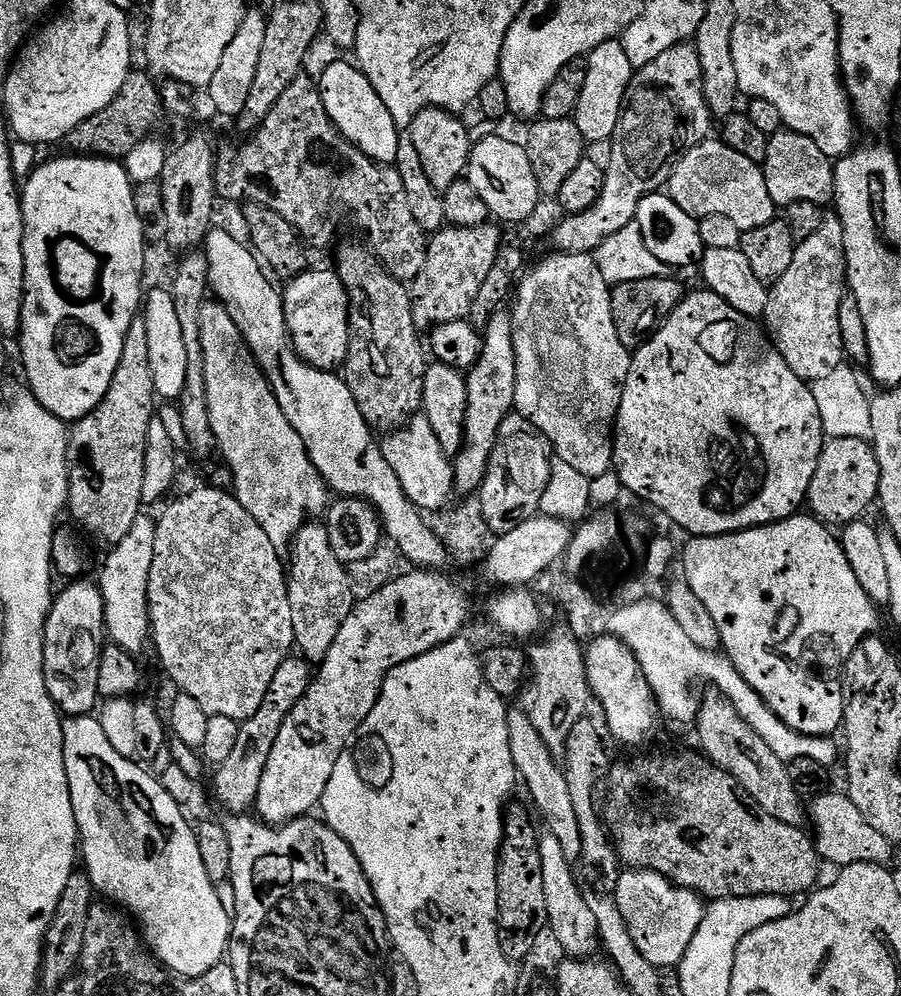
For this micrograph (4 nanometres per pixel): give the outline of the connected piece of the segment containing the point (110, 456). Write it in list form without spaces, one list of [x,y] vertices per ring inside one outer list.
[[[137,318],[132,321],[130,330],[126,334],[126,342],[122,346],[122,358],[118,362],[118,370],[114,374],[114,382],[110,382],[110,390],[106,390],[106,398],[102,398],[102,402],[94,409],[89,416],[75,421],[71,425],[68,434],[68,502],[67,511],[72,511],[72,516],[85,528],[86,531],[98,542],[111,548],[126,538],[126,534],[130,534],[130,526],[134,526],[134,522],[142,515],[142,478],[144,477],[144,459],[146,458],[146,446],[148,445],[148,431],[150,430],[150,422],[157,415],[158,397],[154,390],[154,374],[150,374],[150,349],[148,340],[146,339],[146,322],[143,318]]]

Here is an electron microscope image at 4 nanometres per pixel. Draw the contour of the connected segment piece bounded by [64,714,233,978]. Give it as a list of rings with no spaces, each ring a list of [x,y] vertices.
[[[95,715],[73,716],[64,720],[64,761],[66,762],[66,782],[70,790],[70,802],[74,806],[78,848],[82,853],[82,868],[91,878],[93,889],[99,895],[101,892],[105,896],[101,896],[105,901],[123,909],[139,925],[142,929],[142,939],[145,945],[169,972],[185,978],[206,974],[215,964],[219,964],[225,959],[232,939],[233,919],[227,916],[225,910],[222,910],[222,905],[216,893],[216,885],[206,874],[206,866],[202,866],[202,853],[198,850],[196,830],[191,823],[188,825],[188,820],[184,817],[185,809],[167,793],[161,781],[155,775],[152,777],[144,769],[147,767],[141,766],[135,759],[118,754],[118,750],[114,750],[114,746],[110,746],[106,734],[102,731],[99,719]]]

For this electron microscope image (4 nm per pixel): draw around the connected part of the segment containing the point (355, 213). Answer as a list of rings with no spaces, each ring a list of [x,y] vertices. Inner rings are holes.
[[[298,78],[286,86],[282,98],[266,114],[260,127],[256,129],[252,140],[240,152],[237,158],[236,173],[233,176],[217,175],[216,191],[219,199],[240,200],[266,206],[274,214],[282,214],[290,226],[294,226],[299,239],[305,245],[313,244],[324,248],[336,236],[343,220],[352,219],[368,235],[366,244],[376,253],[385,270],[396,280],[411,282],[422,270],[428,253],[429,237],[418,226],[414,214],[410,211],[410,198],[406,198],[406,186],[402,174],[390,164],[374,162],[362,150],[358,150],[334,126],[334,122],[324,109],[320,90],[315,79]]]

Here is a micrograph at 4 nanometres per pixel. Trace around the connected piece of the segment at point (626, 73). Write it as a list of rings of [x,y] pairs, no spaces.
[[[619,39],[602,42],[602,46],[593,48],[586,59],[586,86],[582,86],[582,98],[578,98],[574,119],[584,141],[592,144],[611,140],[616,132],[634,70],[630,66],[630,57]]]

